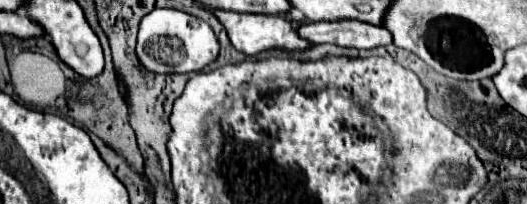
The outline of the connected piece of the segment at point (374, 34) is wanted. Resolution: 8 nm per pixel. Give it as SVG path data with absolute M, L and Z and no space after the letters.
M308 21L298 27L298 33L310 43L334 43L356 49L372 49L392 43L388 29L364 21Z

